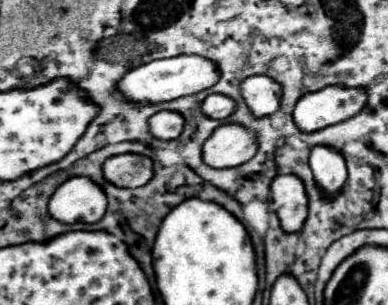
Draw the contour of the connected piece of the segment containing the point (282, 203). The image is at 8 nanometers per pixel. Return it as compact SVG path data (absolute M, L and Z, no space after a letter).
M277 175L269 185L271 207L285 233L295 233L307 219L307 195L297 175Z

